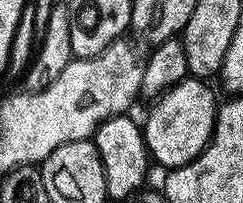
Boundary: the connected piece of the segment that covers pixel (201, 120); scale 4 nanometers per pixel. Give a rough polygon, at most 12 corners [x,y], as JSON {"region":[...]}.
{"region":[[186,77],[143,119],[154,164],[187,165],[213,135],[219,99]]}

